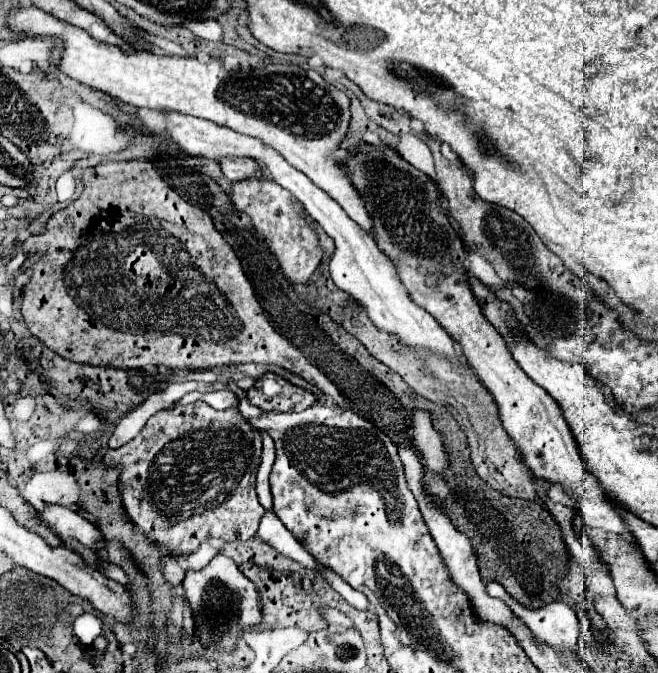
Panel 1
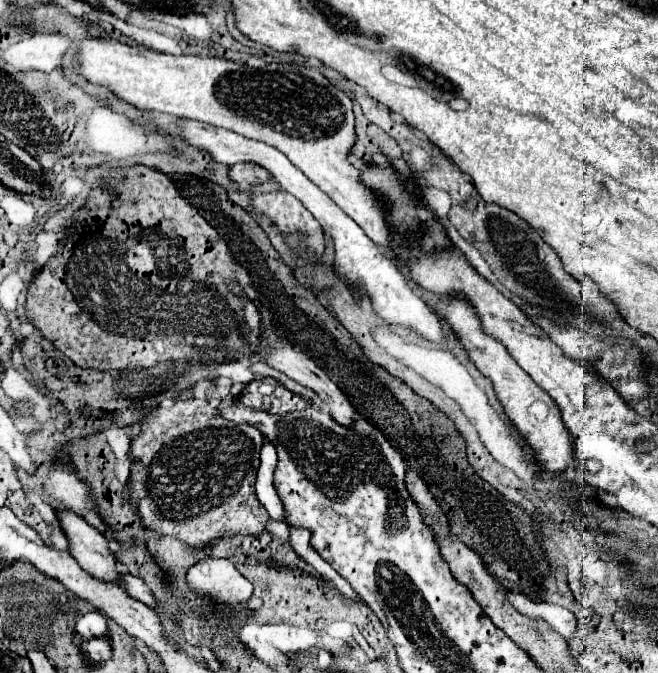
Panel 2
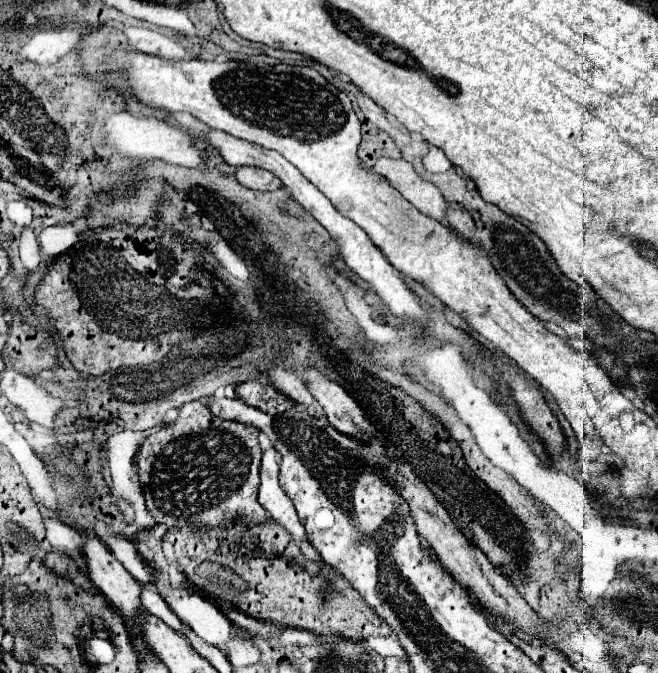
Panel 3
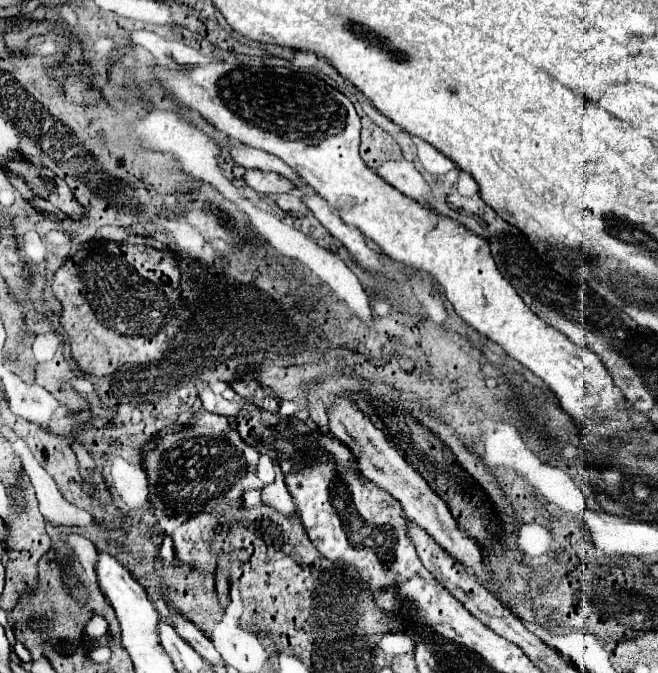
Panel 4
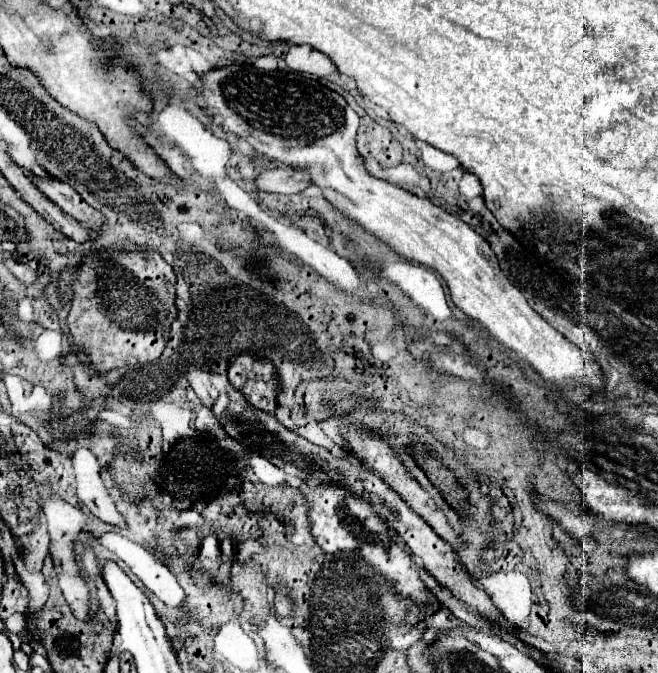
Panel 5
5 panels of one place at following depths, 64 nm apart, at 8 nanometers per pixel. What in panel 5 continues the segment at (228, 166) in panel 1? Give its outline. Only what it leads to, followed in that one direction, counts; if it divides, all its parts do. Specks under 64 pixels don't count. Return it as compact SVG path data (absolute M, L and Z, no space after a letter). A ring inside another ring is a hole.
M276 168L264 170L254 178L254 184L262 192L278 192L278 194L296 194L308 188L308 176L304 172L296 172L296 168Z

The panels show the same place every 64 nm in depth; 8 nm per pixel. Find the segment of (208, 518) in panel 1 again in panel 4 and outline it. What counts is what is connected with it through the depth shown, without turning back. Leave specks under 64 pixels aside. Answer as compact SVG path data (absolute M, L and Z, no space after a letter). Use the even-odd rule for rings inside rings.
M196 410L190 424L172 434L158 434L154 448L144 454L150 506L174 518L212 514L216 504L242 502L248 488L264 486L256 476L258 458L260 452L242 440L228 418Z

